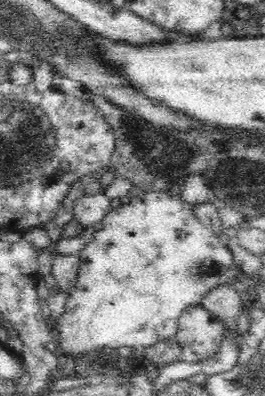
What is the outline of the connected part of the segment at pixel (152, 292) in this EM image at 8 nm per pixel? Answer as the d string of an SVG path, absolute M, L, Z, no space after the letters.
M143 191L138 196L135 196L129 203L120 206L115 206L102 219L103 228L93 232L93 237L87 242L86 247L78 254L81 260L79 267L79 275L77 275L77 287L71 291L71 295L66 299L65 311L61 313L58 319L51 319L53 327L52 333L57 336L59 348L66 355L79 357L84 353L91 351L105 351L110 354L118 347L133 347L142 350L144 347L149 347L158 341L173 337L177 331L178 319L181 313L193 304L201 304L200 299L212 287L231 282L233 283L239 273L239 269L233 260L233 255L227 246L218 240L218 235L207 229L192 212L192 206L183 203L175 191Z

